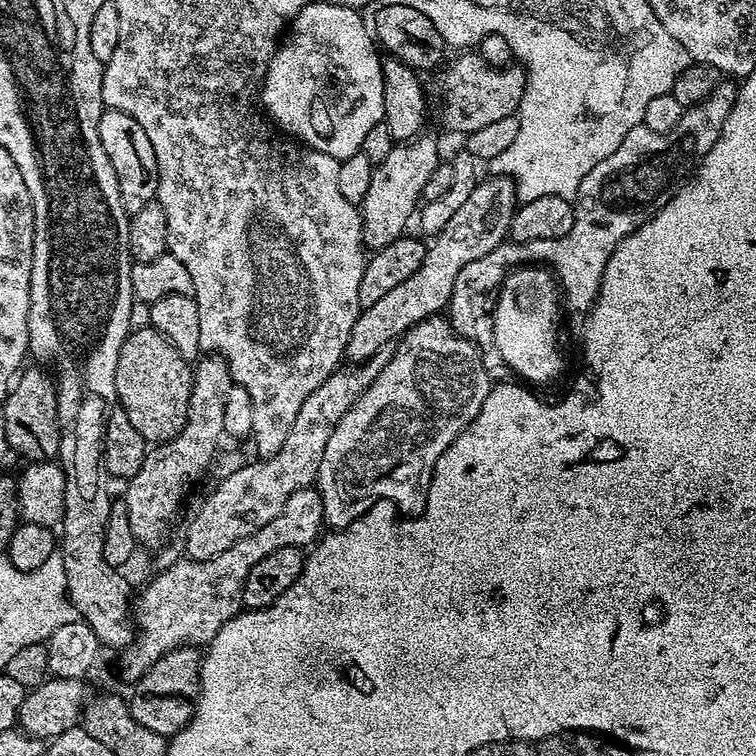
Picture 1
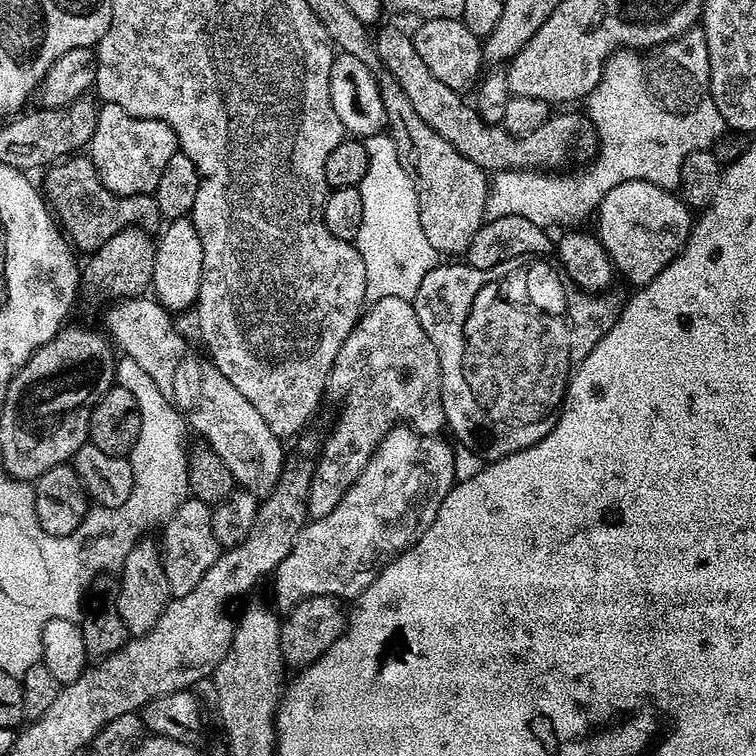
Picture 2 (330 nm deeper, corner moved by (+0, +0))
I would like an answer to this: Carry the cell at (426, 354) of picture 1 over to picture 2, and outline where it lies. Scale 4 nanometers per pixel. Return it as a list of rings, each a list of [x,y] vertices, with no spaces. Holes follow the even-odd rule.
[[[397,426],[391,428],[391,430],[386,433],[382,438],[382,442],[374,450],[370,462],[366,462],[366,466],[362,470],[360,477],[350,486],[350,490],[346,490],[342,502],[338,502],[338,506],[336,506],[334,510],[330,510],[330,514],[326,514],[326,518],[318,518],[317,520],[309,519],[308,523],[304,525],[304,528],[298,534],[298,538],[290,550],[290,554],[286,554],[286,558],[282,558],[282,562],[276,567],[270,583],[272,583],[273,596],[271,599],[274,601],[277,609],[287,610],[311,596],[355,598],[360,595],[362,590],[366,590],[366,586],[370,586],[374,582],[374,578],[380,576],[380,571],[383,570],[395,556],[402,555],[406,549],[412,548],[419,542],[422,538],[422,534],[426,534],[426,530],[430,530],[430,526],[434,522],[434,518],[438,514],[438,510],[442,506],[446,494],[458,480],[455,474],[454,454],[452,453],[453,445],[449,443],[449,441],[447,444],[447,442],[443,440],[444,438],[445,437],[440,434],[417,432],[416,429],[411,426]]]

